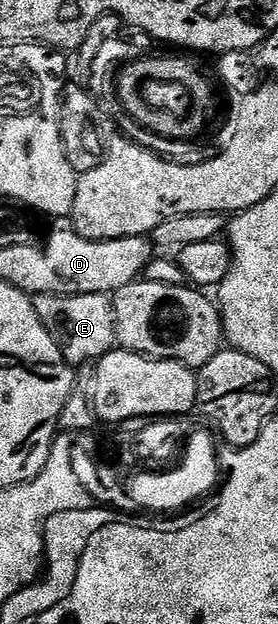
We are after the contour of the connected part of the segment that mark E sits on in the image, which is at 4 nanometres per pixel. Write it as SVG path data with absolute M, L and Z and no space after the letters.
M86 293L85 295L37 295L32 299L34 309L46 325L50 337L62 349L66 362L79 365L81 363L96 363L103 355L108 355L117 346L116 342L116 310L112 307L112 299L106 295L95 295Z

